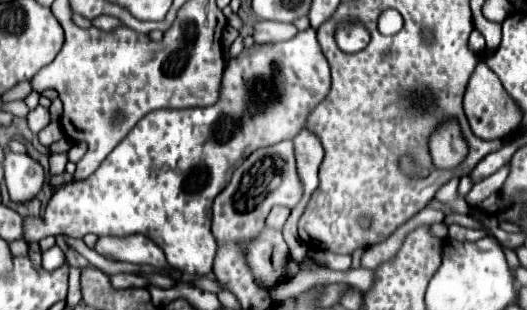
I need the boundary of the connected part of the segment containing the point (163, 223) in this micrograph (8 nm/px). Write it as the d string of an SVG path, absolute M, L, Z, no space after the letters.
M313 28L297 32L295 38L277 44L253 44L237 58L229 60L219 100L205 108L187 110L161 110L145 116L125 140L103 160L101 168L85 182L69 182L61 186L49 200L45 214L23 218L23 240L27 244L39 242L53 234L83 238L85 234L97 236L127 236L145 234L157 240L165 252L167 262L187 274L205 276L213 268L217 256L217 240L211 234L211 204L225 188L235 170L235 162L243 162L253 150L293 138L301 132L305 116L326 98L331 88L329 64L319 48Z

